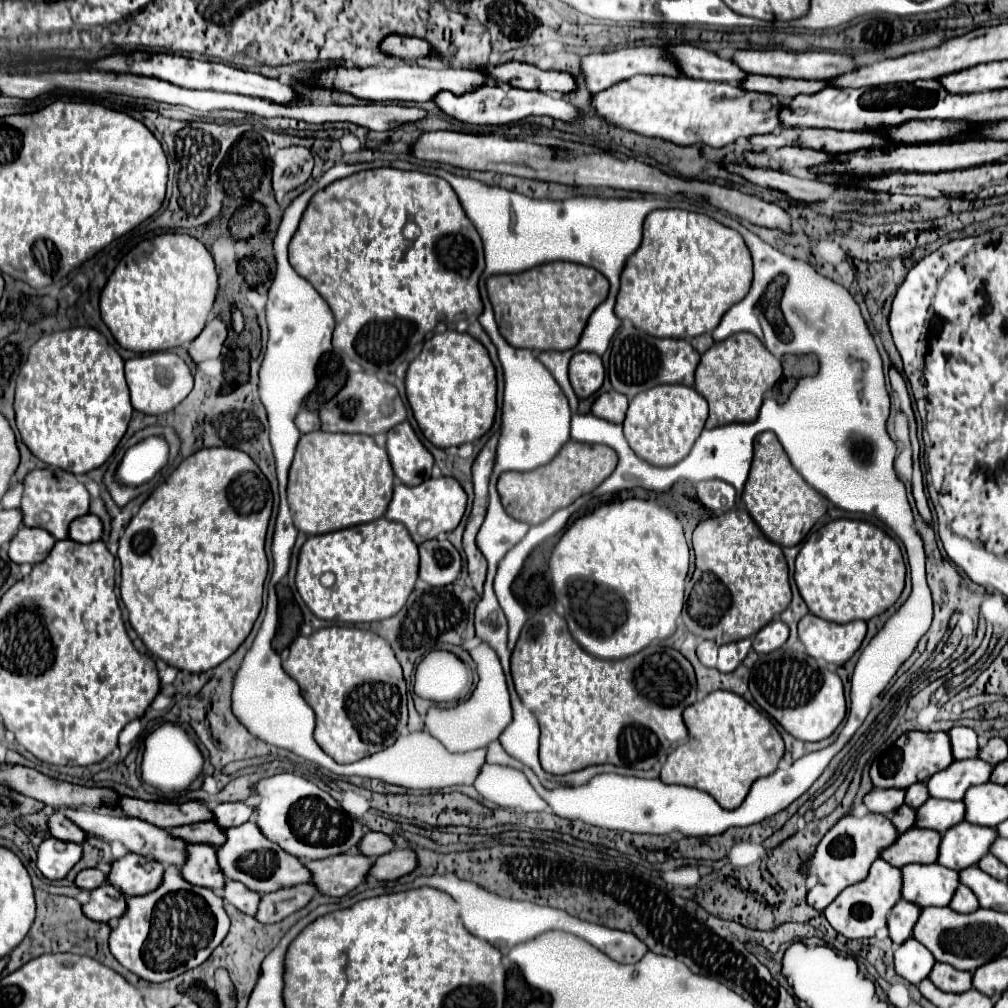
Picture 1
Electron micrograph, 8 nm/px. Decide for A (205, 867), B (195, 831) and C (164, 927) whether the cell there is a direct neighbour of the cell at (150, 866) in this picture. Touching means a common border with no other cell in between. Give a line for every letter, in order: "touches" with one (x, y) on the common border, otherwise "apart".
A: apart
B: apart
C: touches (151, 891)

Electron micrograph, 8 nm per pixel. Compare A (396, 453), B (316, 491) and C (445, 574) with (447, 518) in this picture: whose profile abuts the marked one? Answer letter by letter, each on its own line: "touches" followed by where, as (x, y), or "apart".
A: touches (413, 485)
B: touches (390, 500)
C: touches (429, 539)

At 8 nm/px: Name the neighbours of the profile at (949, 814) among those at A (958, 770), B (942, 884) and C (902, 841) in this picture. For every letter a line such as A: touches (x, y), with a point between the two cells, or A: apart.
A: touches (946, 799)
B: apart
C: touches (928, 829)

